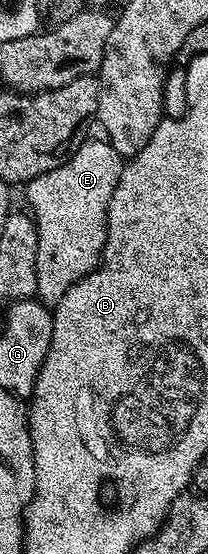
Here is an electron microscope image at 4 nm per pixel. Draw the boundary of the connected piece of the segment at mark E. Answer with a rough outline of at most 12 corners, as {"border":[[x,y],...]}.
{"border":[[83,141],[25,183],[37,297],[102,261],[124,159]]}

